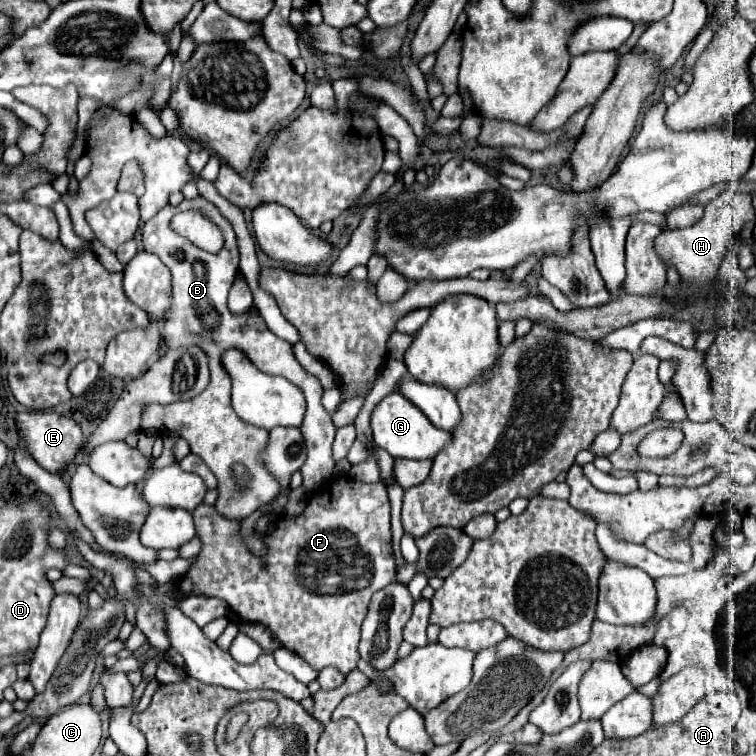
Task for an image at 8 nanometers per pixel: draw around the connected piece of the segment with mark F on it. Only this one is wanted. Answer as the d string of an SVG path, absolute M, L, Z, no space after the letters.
M347 475L331 477L329 483L309 497L303 513L277 519L265 533L257 531L257 537L263 539L267 547L263 557L253 555L243 543L243 537L239 535L241 521L221 517L213 505L199 505L193 511L193 519L197 537L201 539L201 551L197 555L197 565L193 565L193 569L189 569L189 573L185 573L185 577L175 585L183 597L197 595L225 599L237 617L269 627L285 649L303 657L313 669L337 667L343 673L349 673L357 667L361 623L367 615L369 599L375 591L395 579L389 497L385 485L355 483L355 479Z

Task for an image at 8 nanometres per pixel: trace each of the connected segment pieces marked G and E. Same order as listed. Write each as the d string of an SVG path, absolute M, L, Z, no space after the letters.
M391 393L381 399L381 403L375 407L371 415L371 429L373 429L373 439L375 443L391 453L393 457L403 457L403 459L433 459L439 449L445 449L451 441L451 433L445 433L437 429L421 409L417 409L413 403L409 403L401 393Z
M53 411L19 413L15 417L15 423L21 429L23 437L27 439L29 451L33 453L33 459L53 475L61 475L61 469L65 469L65 465L73 465L71 461L77 457L77 453L85 447L85 441L87 441L87 435L81 431L81 427L73 419L63 417L59 413L53 413Z

